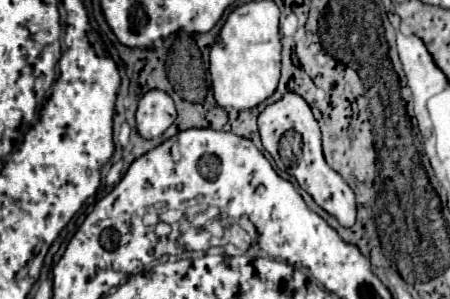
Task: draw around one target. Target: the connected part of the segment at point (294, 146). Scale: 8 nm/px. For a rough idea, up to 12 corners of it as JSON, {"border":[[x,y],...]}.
{"border":[[300,95],[258,117],[264,149],[342,227],[356,221],[348,183],[322,155]]}

